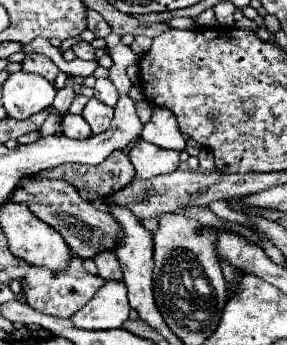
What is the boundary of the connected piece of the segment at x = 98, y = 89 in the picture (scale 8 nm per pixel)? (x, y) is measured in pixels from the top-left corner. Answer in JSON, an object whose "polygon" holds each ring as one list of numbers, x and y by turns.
{"polygon":[[97,79,97,83,95,83,95,97,99,101,103,101,105,105,115,107,115,103,117,103,117,89,111,83,111,79]]}

